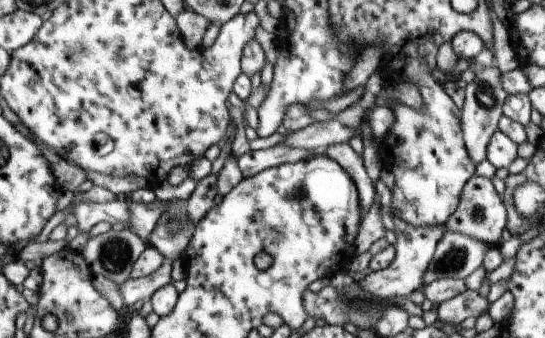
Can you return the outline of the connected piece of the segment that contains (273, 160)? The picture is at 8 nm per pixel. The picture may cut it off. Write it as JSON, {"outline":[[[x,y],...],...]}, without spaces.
{"outline":[[[276,144],[270,148],[249,150],[236,159],[242,178],[255,175],[261,170],[287,162],[296,162],[315,151],[295,149]]]}

